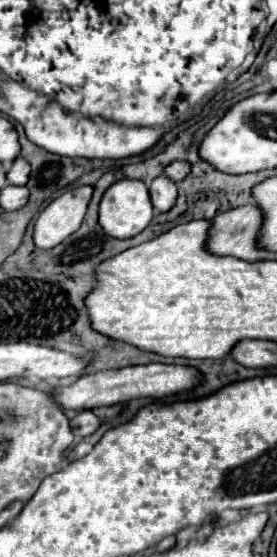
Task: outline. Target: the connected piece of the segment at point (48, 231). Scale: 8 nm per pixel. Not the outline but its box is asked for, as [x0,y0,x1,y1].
[34,186,92,250]

